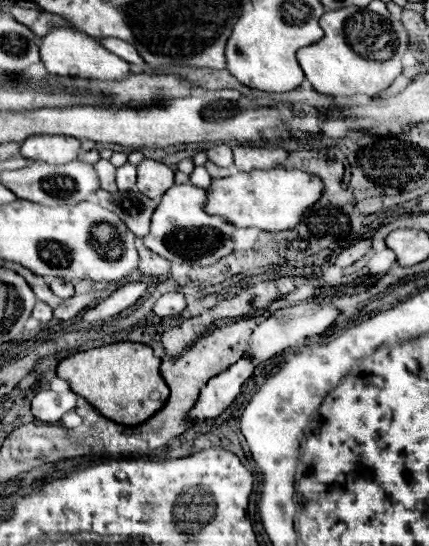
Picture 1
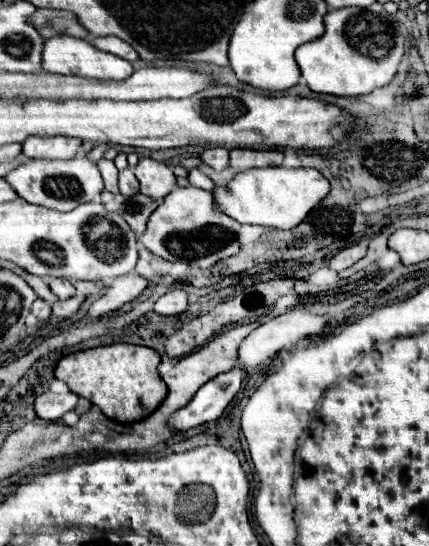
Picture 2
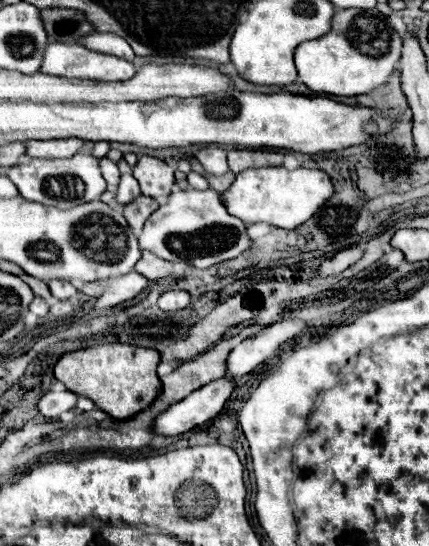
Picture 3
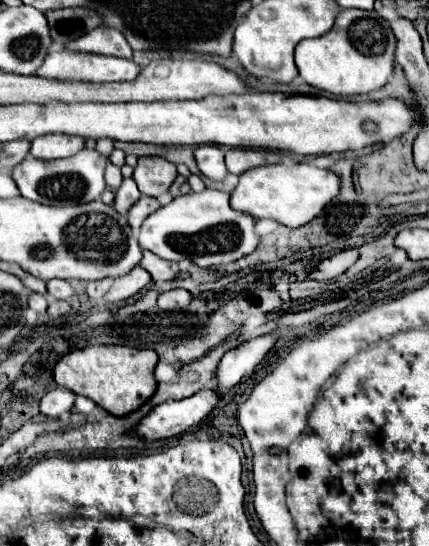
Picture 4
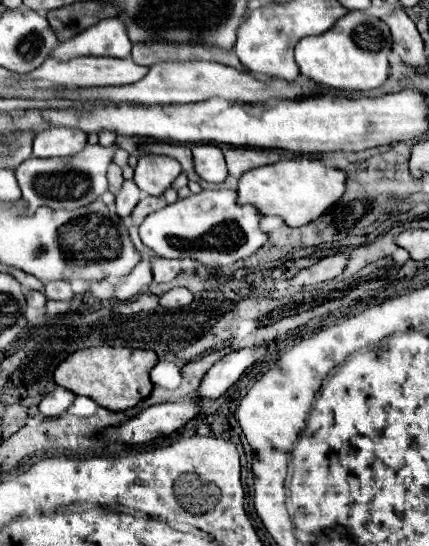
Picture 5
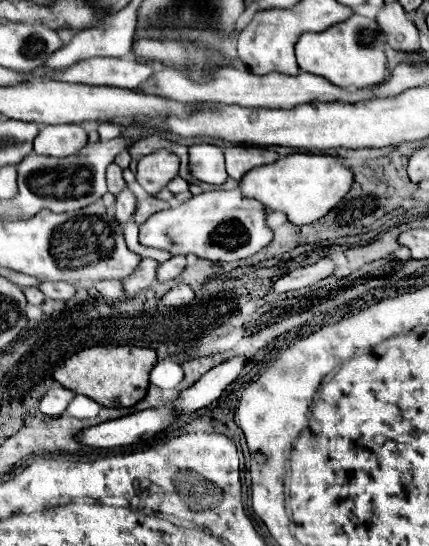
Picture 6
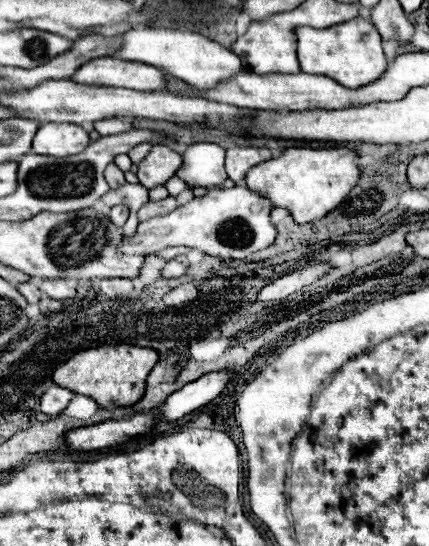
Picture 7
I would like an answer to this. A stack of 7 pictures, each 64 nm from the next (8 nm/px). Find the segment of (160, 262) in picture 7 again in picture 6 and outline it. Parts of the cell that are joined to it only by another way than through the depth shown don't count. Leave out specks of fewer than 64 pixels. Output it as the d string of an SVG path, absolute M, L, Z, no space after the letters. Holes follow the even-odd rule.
M143 258L138 264L136 272L122 282L124 294L126 296L134 296L136 292L146 290L156 280L156 268L158 268L158 261L151 258Z

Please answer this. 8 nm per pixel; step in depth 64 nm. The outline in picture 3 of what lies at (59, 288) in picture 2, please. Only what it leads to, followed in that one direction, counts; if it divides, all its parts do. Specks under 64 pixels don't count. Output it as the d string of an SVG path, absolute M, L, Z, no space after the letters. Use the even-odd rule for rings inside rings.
M52 279L47 284L52 295L60 300L67 300L77 293L77 289L66 280Z

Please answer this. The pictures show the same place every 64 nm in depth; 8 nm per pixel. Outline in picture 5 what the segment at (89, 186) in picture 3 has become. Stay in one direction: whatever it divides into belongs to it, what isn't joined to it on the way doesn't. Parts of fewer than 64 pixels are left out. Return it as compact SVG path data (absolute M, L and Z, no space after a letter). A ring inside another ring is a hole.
M94 144L94 146L86 146L76 156L68 156L68 158L60 158L60 160L58 158L24 160L20 166L14 168L14 174L22 188L22 198L30 206L30 212L34 212L40 206L48 206L54 210L56 208L72 210L72 208L86 206L90 202L94 202L96 198L100 198L108 188L106 170L112 162L114 152L116 152L116 146L102 148L102 146Z

